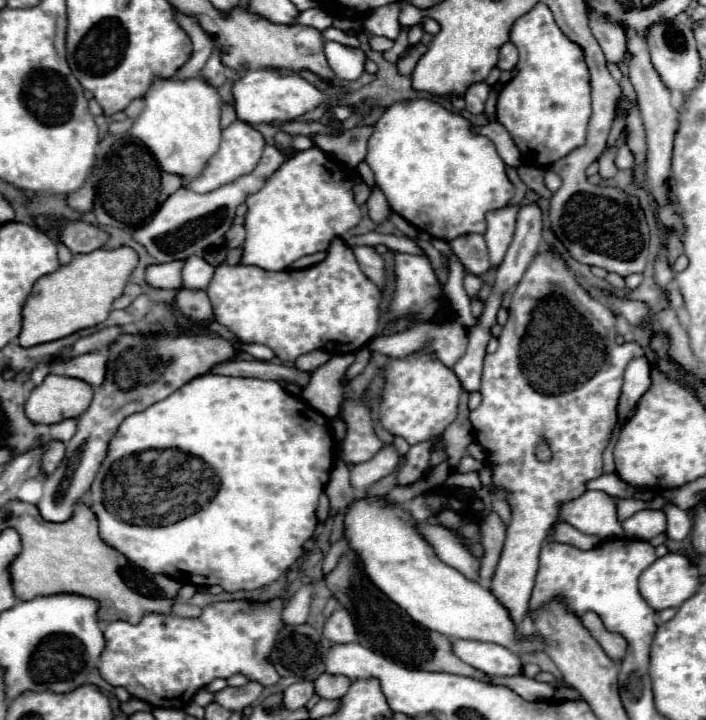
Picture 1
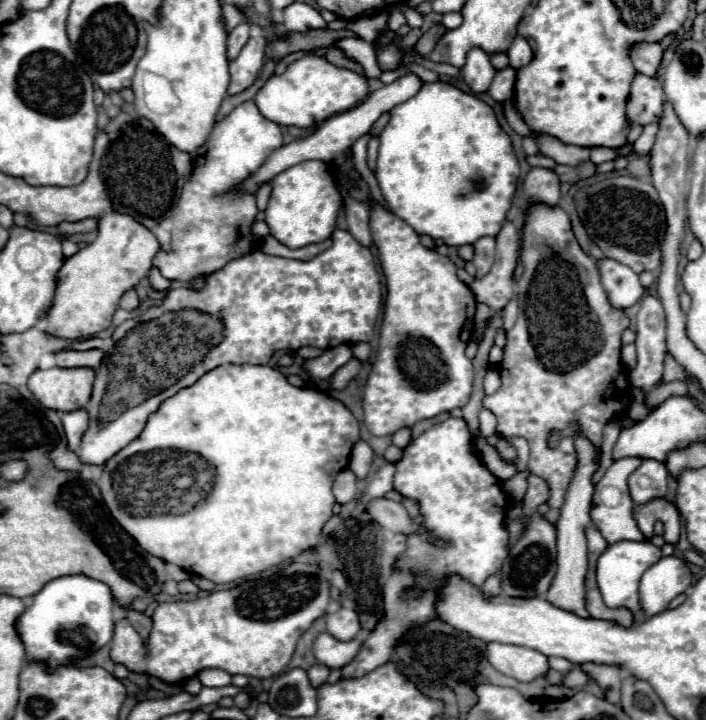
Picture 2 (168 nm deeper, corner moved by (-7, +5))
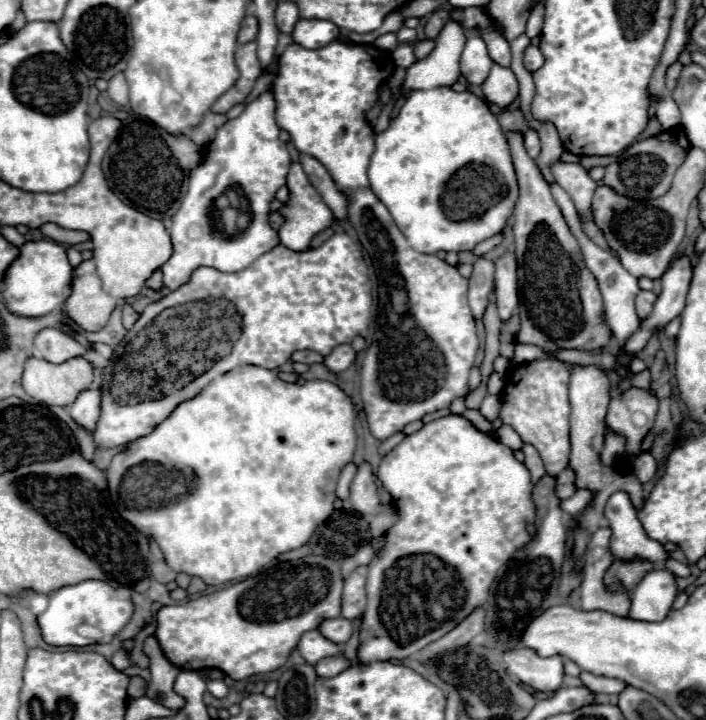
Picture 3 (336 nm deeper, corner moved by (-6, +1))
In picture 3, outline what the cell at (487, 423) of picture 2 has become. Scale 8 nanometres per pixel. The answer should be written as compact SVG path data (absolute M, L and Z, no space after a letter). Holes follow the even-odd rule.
M486 395L486 399L482 401L480 405L480 413L492 423L498 419L498 413L500 413L500 397L498 395Z

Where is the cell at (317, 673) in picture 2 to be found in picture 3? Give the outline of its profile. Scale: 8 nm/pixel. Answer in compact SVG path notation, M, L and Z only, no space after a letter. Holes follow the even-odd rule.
M340 655L340 657L326 657L326 659L318 661L314 667L316 667L318 677L334 677L334 675L342 673L344 669L348 669L350 663L346 661L344 655Z

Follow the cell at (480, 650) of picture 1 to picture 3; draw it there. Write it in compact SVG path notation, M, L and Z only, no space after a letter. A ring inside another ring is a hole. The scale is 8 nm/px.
M508 649L502 655L506 671L536 691L556 691L562 683L562 657L540 657L532 649Z

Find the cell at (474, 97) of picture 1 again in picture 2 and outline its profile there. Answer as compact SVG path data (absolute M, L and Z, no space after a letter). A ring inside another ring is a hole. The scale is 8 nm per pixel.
M473 47L469 53L467 53L467 61L465 65L461 67L461 75L465 79L465 83L471 87L473 93L485 93L495 77L495 69L489 61L489 55L479 49L479 47Z

